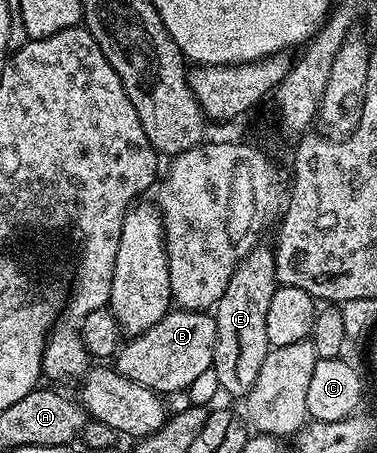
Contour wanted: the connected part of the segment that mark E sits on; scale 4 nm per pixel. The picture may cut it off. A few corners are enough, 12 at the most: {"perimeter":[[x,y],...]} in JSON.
{"perimeter":[[257,243],[214,306],[211,369],[247,397],[270,350],[276,253]]}

